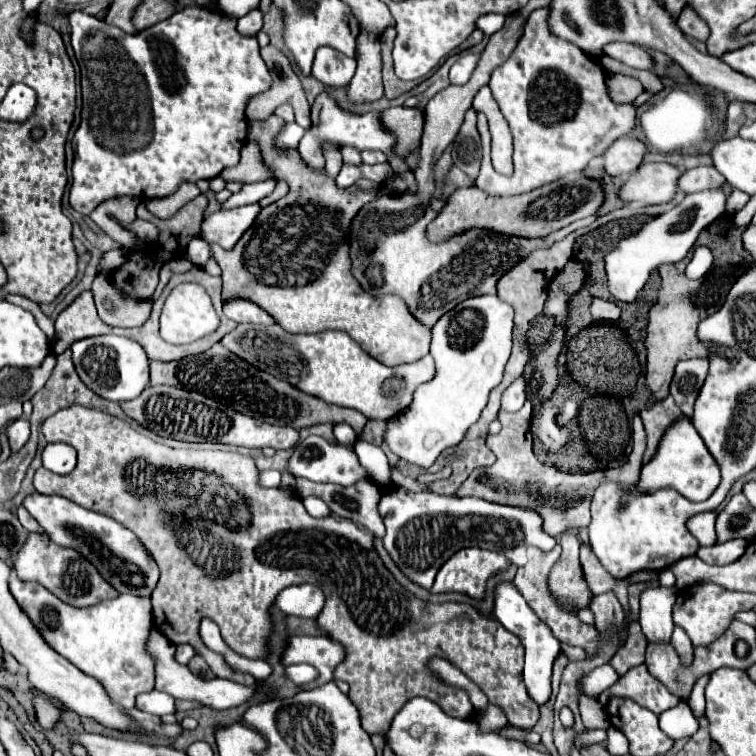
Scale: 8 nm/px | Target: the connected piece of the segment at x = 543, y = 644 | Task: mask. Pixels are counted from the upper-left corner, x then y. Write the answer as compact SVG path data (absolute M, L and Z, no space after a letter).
M499 582L495 588L495 604L493 604L493 616L497 622L501 622L503 628L513 632L521 638L525 646L525 688L529 692L529 698L537 702L539 706L547 704L551 696L551 668L555 656L561 652L561 644L555 640L551 630L535 616L535 612L527 606L525 598L515 590L513 582Z

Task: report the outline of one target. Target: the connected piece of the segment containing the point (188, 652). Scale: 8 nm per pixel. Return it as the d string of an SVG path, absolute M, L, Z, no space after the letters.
M181 644L176 646L175 659L180 664L187 665L191 658L196 655L194 648L189 644Z

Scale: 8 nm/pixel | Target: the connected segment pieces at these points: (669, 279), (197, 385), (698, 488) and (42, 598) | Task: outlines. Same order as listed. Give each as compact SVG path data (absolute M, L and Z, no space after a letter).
M725 218L723 222L713 222L701 232L695 246L711 248L713 266L707 272L707 276L699 280L689 280L685 276L687 260L671 264L671 266L663 266L659 270L663 278L661 288L659 288L659 300L649 310L649 322L645 328L647 332L645 334L645 350L647 350L645 384L651 390L655 400L665 400L665 396L669 396L669 382L673 378L673 370L677 362L689 360L689 358L709 358L713 354L713 344L705 344L697 338L697 324L705 316L711 316L713 312L721 308L735 278L741 272L745 272L749 264L753 264L751 256L741 246L741 234L743 234L743 228L735 228L731 218Z
M215 344L211 350L203 354L195 354L189 358L183 358L179 362L151 362L151 384L167 384L177 386L185 390L201 392L203 396L209 396L223 406L229 406L245 416L253 416L259 420L265 420L269 424L281 424L281 426L293 426L297 430L313 426L313 424L349 424L356 434L362 432L367 419L357 410L343 408L337 405L325 404L323 400L309 396L297 388L293 388L287 382L279 382L279 378L273 378L267 372L261 372L247 364L245 360L237 358L229 350L225 350L221 344Z
M681 416L681 420L677 420L677 424L669 428L669 432L665 432L665 440L661 440L661 448L657 448L657 452L653 454L653 460L643 464L637 484L633 484L633 488L623 490L623 494L625 498L631 498L641 494L651 494L663 488L673 488L693 502L703 502L709 494L713 494L719 482L721 482L719 466L715 464L701 436L693 428L691 420Z
M13 578L9 582L9 590L21 610L29 616L31 624L41 632L45 642L63 658L67 658L71 664L75 664L81 672L97 678L109 696L113 698L115 704L123 706L125 710L133 710L135 698L143 692L153 690L153 660L145 654L145 640L149 638L149 632L153 628L153 610L151 610L151 600L141 598L141 596L131 596L131 594L119 594L115 600L107 600L103 604L97 604L93 608L73 608L65 602L61 602L57 596L53 596L49 590L45 590L41 584L35 582L21 582Z

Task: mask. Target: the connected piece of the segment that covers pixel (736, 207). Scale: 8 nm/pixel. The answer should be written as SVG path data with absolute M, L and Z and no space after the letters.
M733 190L731 194L729 194L729 198L727 198L727 214L735 214L735 212L739 212L747 202L749 202L749 194L745 194L745 192L739 192L739 190Z

